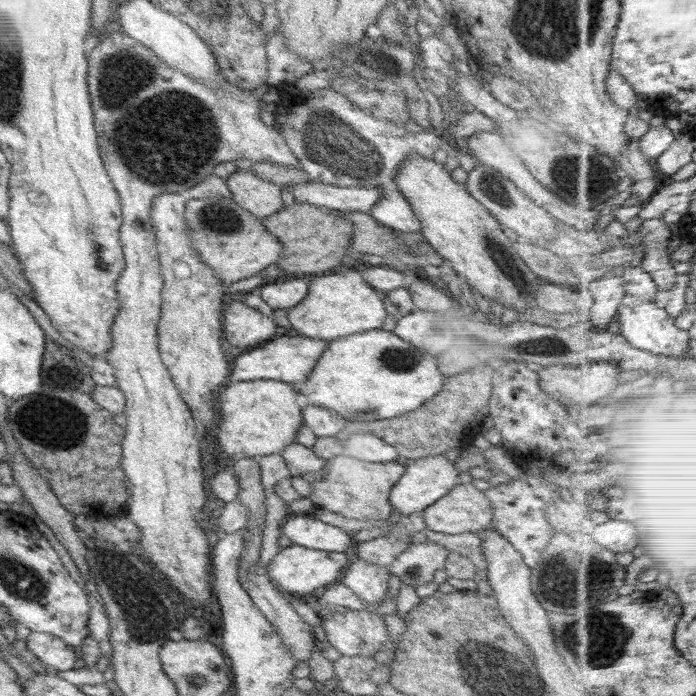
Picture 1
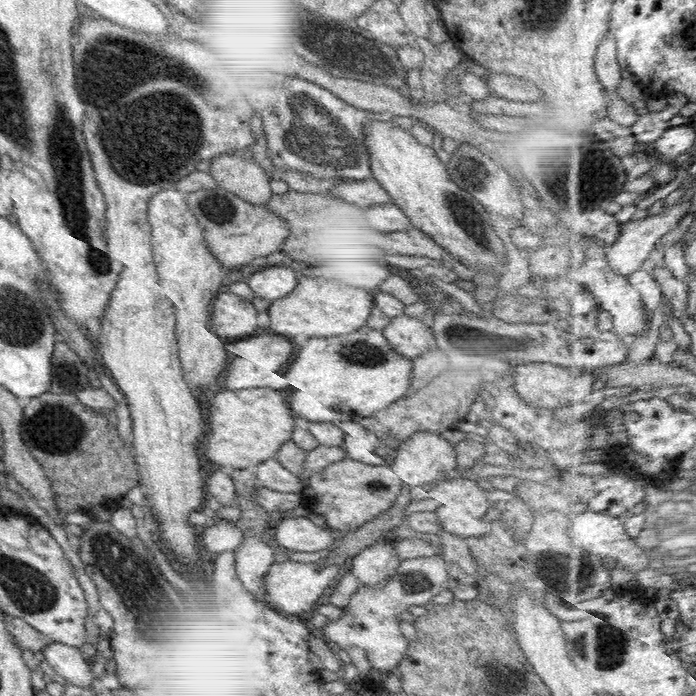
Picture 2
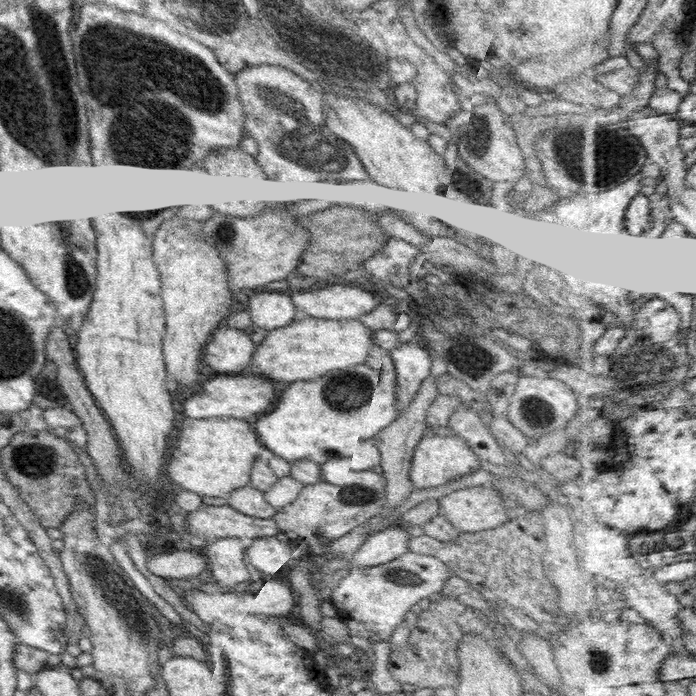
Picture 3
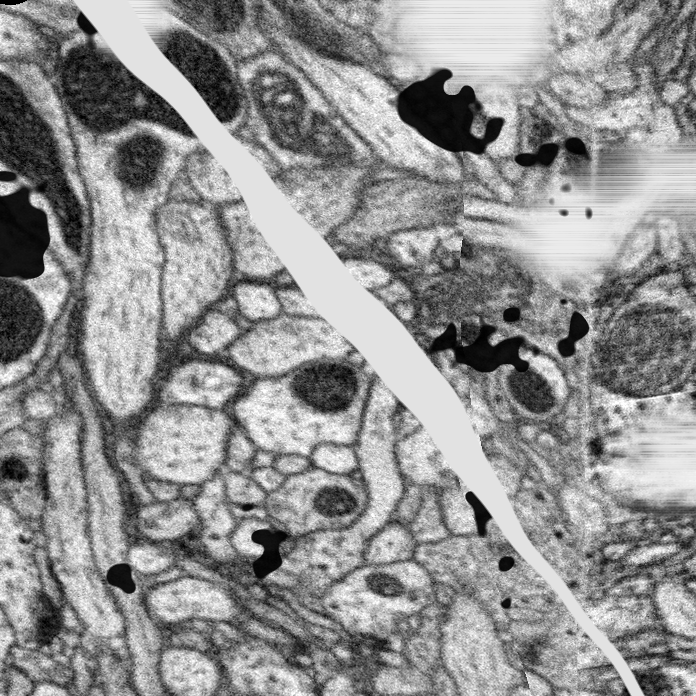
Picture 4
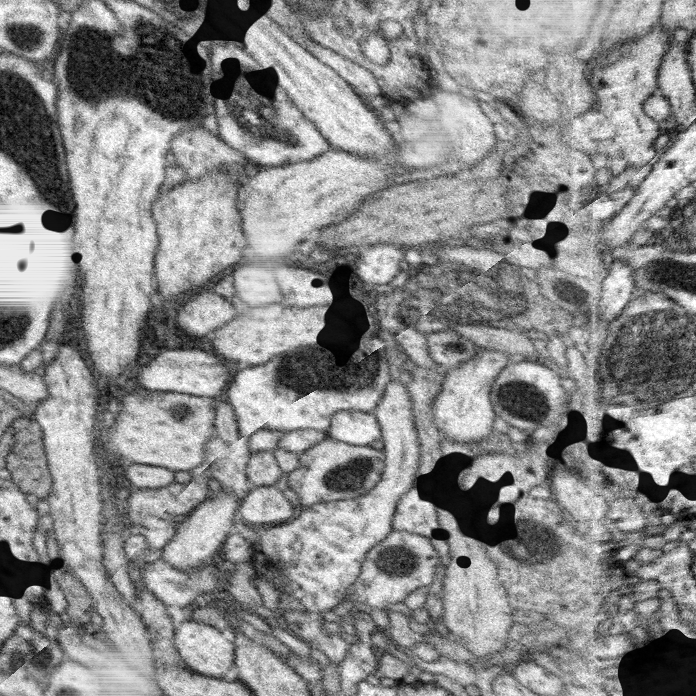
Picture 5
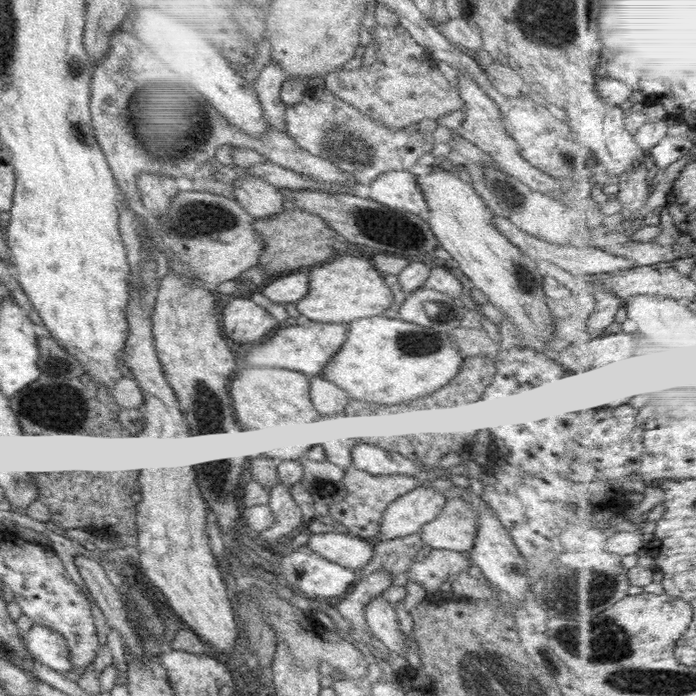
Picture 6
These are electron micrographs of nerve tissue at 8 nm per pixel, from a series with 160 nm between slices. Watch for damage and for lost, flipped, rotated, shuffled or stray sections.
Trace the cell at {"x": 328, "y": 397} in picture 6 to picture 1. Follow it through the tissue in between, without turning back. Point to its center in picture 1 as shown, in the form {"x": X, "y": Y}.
{"x": 323, "y": 423}

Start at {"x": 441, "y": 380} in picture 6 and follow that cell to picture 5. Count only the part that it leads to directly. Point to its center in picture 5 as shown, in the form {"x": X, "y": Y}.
{"x": 276, "y": 405}

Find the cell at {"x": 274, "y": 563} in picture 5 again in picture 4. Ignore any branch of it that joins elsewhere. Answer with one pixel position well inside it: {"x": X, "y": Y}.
{"x": 323, "y": 557}

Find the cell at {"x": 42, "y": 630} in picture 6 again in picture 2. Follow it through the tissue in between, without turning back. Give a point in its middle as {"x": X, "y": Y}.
{"x": 67, "y": 662}

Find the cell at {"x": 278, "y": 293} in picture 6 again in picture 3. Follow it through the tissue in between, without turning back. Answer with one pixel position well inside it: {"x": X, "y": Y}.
{"x": 271, "y": 312}

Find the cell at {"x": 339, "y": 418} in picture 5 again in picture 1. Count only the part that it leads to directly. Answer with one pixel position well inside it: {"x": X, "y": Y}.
{"x": 366, "y": 448}

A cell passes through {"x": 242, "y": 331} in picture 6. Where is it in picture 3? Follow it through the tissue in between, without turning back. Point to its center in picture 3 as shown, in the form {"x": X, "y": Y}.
{"x": 229, "y": 351}

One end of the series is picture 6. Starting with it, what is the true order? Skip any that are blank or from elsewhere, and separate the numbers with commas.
6, 1, 2, 3, 4, 5

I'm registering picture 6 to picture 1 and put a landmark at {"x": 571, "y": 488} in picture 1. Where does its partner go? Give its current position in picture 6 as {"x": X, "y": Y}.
{"x": 573, "y": 501}

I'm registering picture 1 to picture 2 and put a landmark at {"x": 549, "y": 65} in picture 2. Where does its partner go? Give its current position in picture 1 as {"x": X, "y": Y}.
{"x": 558, "y": 71}

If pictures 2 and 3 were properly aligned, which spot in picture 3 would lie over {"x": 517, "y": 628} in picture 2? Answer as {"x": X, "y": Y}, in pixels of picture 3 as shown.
{"x": 511, "y": 628}

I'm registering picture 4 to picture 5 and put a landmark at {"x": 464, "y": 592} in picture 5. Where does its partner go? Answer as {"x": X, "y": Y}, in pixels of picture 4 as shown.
{"x": 451, "y": 612}

